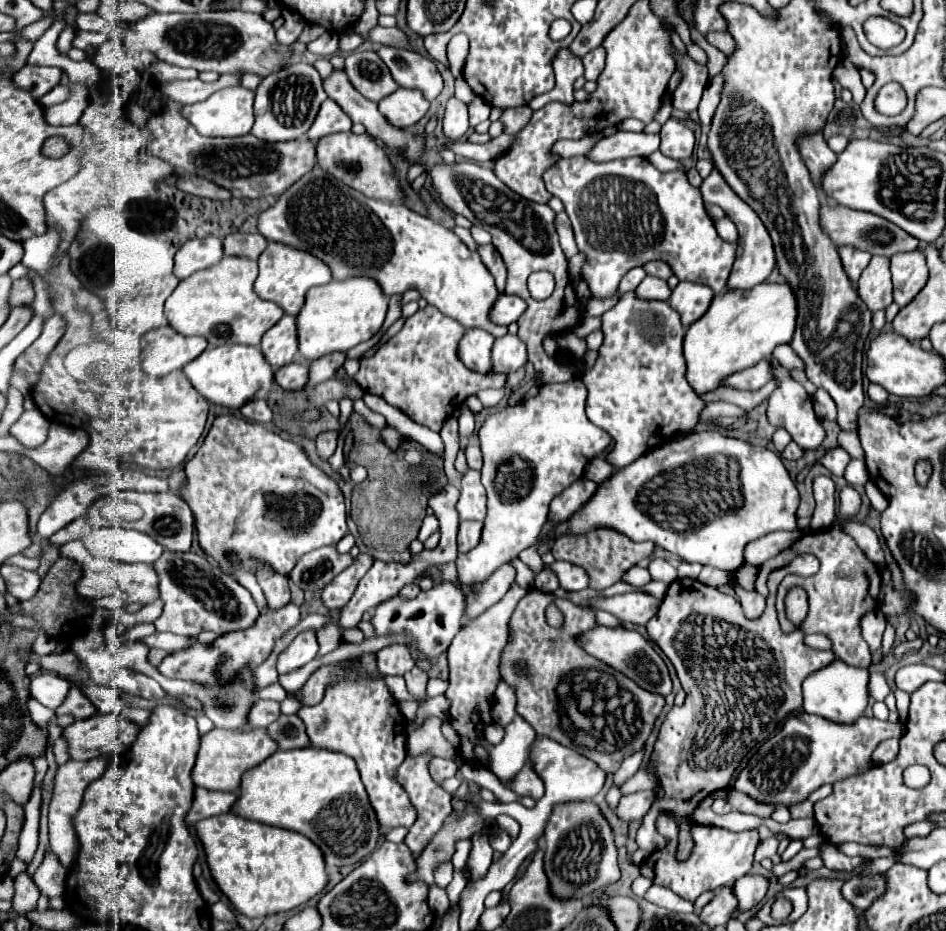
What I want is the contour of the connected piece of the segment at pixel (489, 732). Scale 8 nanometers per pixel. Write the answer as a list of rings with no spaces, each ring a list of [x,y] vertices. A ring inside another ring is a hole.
[[[493,722],[485,729],[485,737],[492,744],[498,744],[504,737],[504,728]]]

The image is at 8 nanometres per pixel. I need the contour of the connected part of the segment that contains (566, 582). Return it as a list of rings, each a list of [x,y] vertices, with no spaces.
[[[555,561],[552,564],[544,565],[555,565],[556,572],[559,572],[560,587],[567,589],[567,591],[581,591],[581,589],[585,589],[589,585],[585,571],[581,567],[577,567],[577,565],[571,565],[567,561]]]

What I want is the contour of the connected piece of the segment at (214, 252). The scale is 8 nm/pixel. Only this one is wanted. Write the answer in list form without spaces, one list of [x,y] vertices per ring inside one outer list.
[[[217,237],[191,239],[175,253],[173,273],[179,279],[187,279],[195,271],[207,269],[223,259],[223,243]]]

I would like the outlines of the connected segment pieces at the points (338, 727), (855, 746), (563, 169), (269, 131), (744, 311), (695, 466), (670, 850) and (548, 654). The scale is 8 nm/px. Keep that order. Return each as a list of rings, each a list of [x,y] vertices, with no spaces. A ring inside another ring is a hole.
[[[359,655],[357,659],[367,667],[371,679],[357,683],[347,681],[329,687],[319,705],[303,707],[297,711],[297,715],[305,723],[311,745],[341,751],[355,759],[361,781],[369,791],[369,799],[373,803],[373,809],[377,811],[381,827],[387,827],[387,831],[393,827],[411,827],[417,819],[417,809],[413,807],[407,791],[395,779],[397,769],[407,755],[407,719],[403,717],[403,713],[399,717],[401,709],[383,683],[383,677],[375,669],[373,655]]]
[[[795,713],[785,719],[783,729],[771,737],[739,773],[735,789],[751,795],[761,803],[793,805],[809,797],[823,783],[835,783],[857,773],[865,773],[873,749],[891,737],[901,737],[905,727],[901,723],[879,721],[875,717],[861,717],[855,723],[833,723],[821,715]]]
[[[569,157],[569,159],[561,159],[555,167],[551,167],[547,173],[545,173],[545,185],[547,189],[559,197],[565,205],[565,211],[571,219],[571,225],[573,225],[573,233],[575,233],[575,241],[577,241],[577,247],[581,253],[585,253],[585,265],[583,265],[583,279],[587,281],[593,297],[609,297],[609,295],[615,295],[617,293],[617,283],[621,281],[621,275],[625,275],[625,271],[629,271],[629,267],[641,267],[645,265],[647,261],[653,261],[653,259],[663,259],[671,269],[673,273],[679,277],[679,281],[693,281],[693,283],[703,283],[707,287],[711,287],[715,293],[721,293],[725,287],[727,287],[727,277],[729,277],[729,271],[733,267],[733,259],[735,259],[735,249],[737,249],[737,243],[727,243],[723,241],[715,227],[713,227],[713,221],[709,219],[709,215],[705,213],[705,207],[703,207],[703,199],[701,199],[701,191],[695,189],[689,181],[687,181],[687,175],[685,171],[659,171],[655,169],[647,159],[643,157],[629,157],[629,159],[615,159],[615,161],[603,161],[603,163],[595,163],[591,161],[589,157]]]
[[[293,63],[289,67],[283,67],[281,71],[267,75],[257,87],[255,125],[251,129],[251,135],[269,143],[299,139],[313,125],[317,111],[325,99],[327,93],[323,89],[323,81],[315,67],[307,63]]]
[[[761,283],[747,291],[727,289],[723,295],[715,295],[705,315],[685,331],[683,355],[687,365],[687,383],[697,395],[723,387],[725,377],[767,359],[779,343],[789,343],[797,319],[795,315],[797,303],[785,283]]]
[[[701,431],[679,441],[663,443],[643,453],[625,469],[615,471],[609,479],[601,481],[593,493],[593,499],[589,499],[565,523],[555,527],[553,539],[559,535],[585,535],[593,529],[607,527],[627,535],[631,541],[653,541],[663,549],[679,555],[687,563],[701,563],[725,571],[735,571],[743,565],[743,547],[749,541],[771,531],[797,529],[797,507],[799,491],[777,453],[741,439],[733,439],[719,431]],[[733,459],[739,465],[737,469],[733,469]]]
[[[661,815],[661,819],[657,819],[657,831],[667,839],[667,847],[661,851],[655,851],[645,859],[645,863],[641,863],[641,875],[651,879],[653,885],[667,887],[675,895],[687,901],[695,901],[705,891],[719,891],[721,887],[733,883],[733,879],[747,875],[753,865],[755,847],[759,843],[757,831],[733,833],[719,827],[693,827],[693,839],[695,839],[693,855],[685,863],[679,863],[675,859],[675,849],[677,849],[675,819],[671,815]]]
[[[533,587],[517,603],[517,607],[509,619],[507,629],[509,629],[511,639],[507,641],[507,645],[501,651],[499,671],[501,671],[501,679],[515,689],[517,713],[535,729],[537,735],[545,735],[549,739],[555,739],[557,743],[577,751],[579,755],[585,755],[587,759],[595,761],[605,773],[615,773],[627,755],[633,755],[635,751],[643,749],[645,741],[649,739],[649,735],[653,731],[655,719],[659,717],[659,713],[665,707],[665,699],[657,693],[649,693],[649,691],[641,689],[635,681],[631,681],[629,677],[625,677],[619,671],[613,671],[613,667],[587,655],[579,647],[579,643],[577,643],[579,635],[593,629],[595,625],[597,625],[595,611],[591,607],[575,605],[567,597],[557,597],[553,593],[545,593],[545,591],[539,591],[537,587]],[[551,603],[555,603],[561,609],[561,613],[565,615],[565,625],[561,629],[553,629],[545,621],[545,609]],[[517,659],[521,659],[529,665],[529,669],[531,669],[529,677],[515,675],[511,665]],[[593,691],[605,691],[603,701],[595,701]]]

